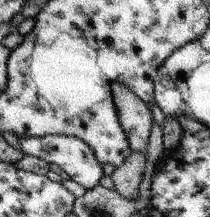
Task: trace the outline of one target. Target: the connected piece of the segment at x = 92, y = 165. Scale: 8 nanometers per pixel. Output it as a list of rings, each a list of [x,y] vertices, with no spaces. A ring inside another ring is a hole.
[[[45,135],[42,137],[19,137],[22,154],[41,158],[47,164],[57,164],[73,182],[85,190],[98,184],[101,164],[93,151],[81,139],[71,135]]]

